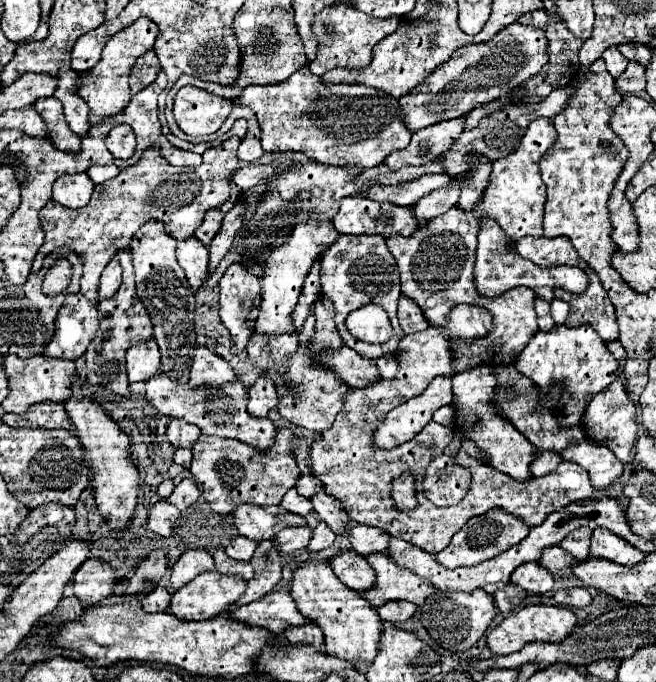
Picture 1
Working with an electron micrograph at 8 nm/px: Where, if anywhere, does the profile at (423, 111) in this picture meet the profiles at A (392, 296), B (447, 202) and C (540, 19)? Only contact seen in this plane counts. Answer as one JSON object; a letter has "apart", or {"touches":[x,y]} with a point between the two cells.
{"A":"apart","B":"apart","C":{"touches":[530,25]}}

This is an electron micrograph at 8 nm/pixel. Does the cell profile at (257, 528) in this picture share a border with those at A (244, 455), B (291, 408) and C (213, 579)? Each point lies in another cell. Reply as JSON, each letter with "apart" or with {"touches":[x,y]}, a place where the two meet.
{"A":{"touches":[247,502]},"B":"apart","C":"apart"}

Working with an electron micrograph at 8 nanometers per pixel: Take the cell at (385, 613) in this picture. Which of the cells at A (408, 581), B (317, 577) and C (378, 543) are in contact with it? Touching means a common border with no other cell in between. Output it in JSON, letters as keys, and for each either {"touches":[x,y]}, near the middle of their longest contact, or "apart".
{"A":{"touches":[398,600]},"B":{"touches":[379,615]},"C":"apart"}

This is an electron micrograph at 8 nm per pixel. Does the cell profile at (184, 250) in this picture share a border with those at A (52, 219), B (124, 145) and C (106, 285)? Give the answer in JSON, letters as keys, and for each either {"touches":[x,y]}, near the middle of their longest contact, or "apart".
{"A":{"touches":[185,238]},"B":"apart","C":"apart"}

